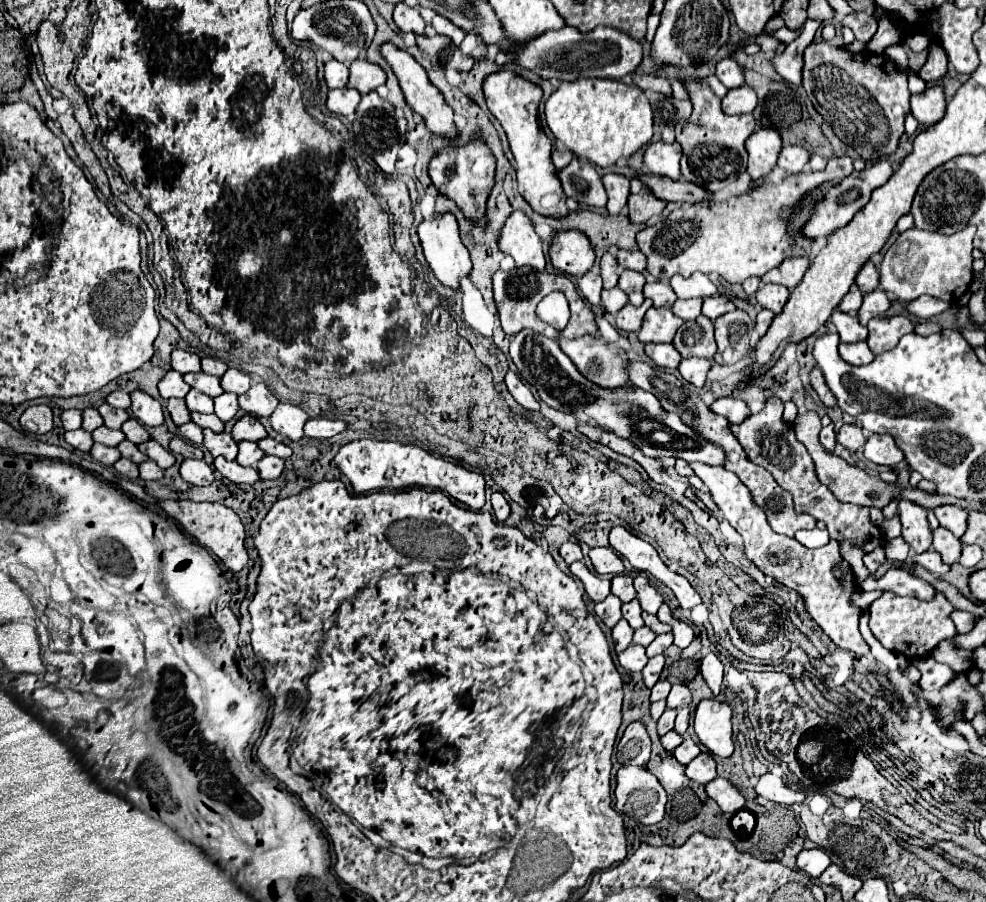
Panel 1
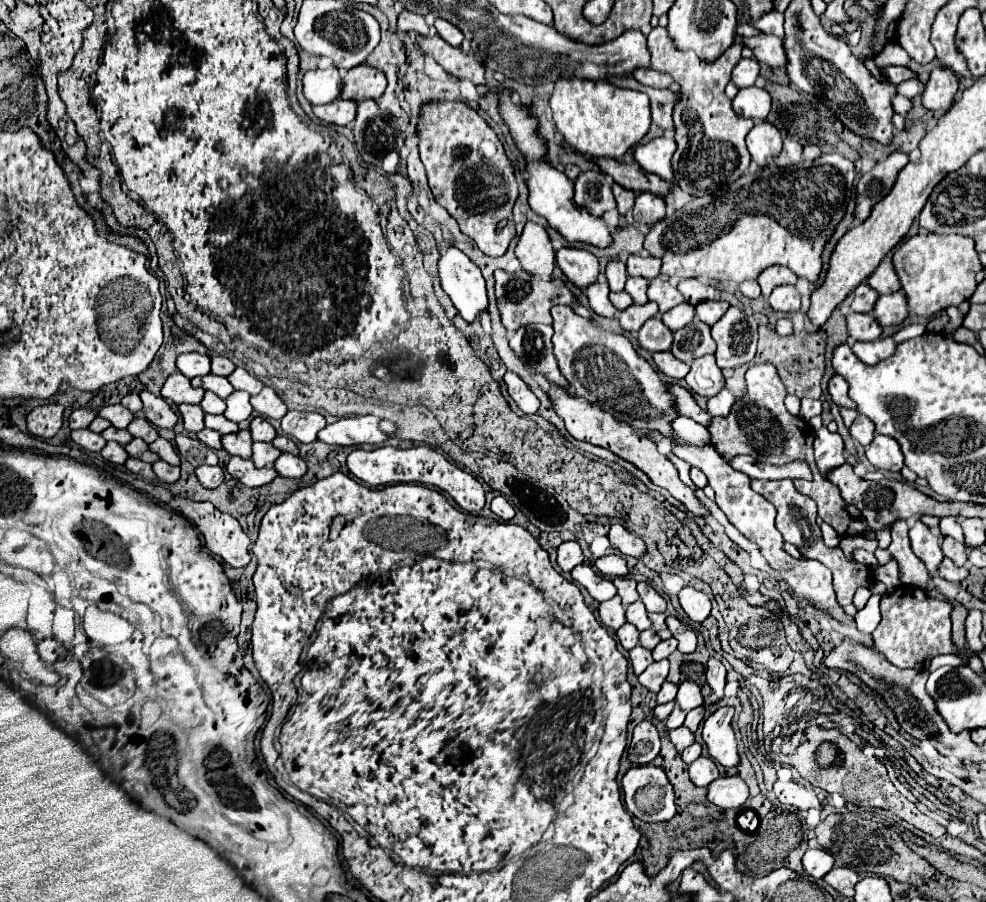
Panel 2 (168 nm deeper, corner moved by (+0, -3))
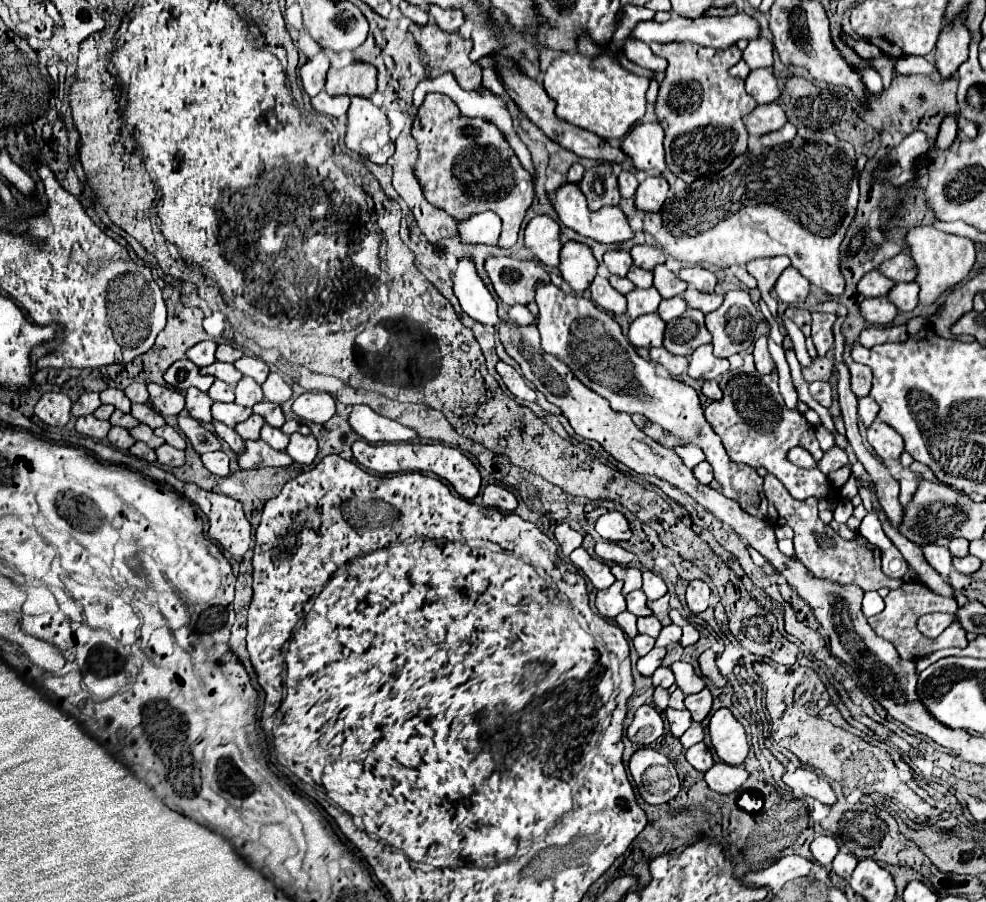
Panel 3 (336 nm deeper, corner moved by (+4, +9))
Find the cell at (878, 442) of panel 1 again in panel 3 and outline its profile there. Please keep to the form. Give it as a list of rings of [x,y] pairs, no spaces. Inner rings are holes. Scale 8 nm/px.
[[[874,420],[874,424],[868,428],[868,442],[882,460],[898,458],[904,452],[902,436],[882,420]]]

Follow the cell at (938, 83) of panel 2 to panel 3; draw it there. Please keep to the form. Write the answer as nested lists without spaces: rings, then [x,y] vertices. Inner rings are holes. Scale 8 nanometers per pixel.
[[[964,16],[952,20],[952,24],[944,24],[936,42],[936,64],[942,78],[950,78],[958,66],[968,60],[968,44],[970,36],[968,28],[964,28]]]

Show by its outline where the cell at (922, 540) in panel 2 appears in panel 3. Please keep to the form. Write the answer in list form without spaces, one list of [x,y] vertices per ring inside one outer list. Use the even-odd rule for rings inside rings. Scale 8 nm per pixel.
[[[926,544],[922,546],[926,560],[930,562],[930,566],[944,578],[948,580],[950,572],[952,572],[952,554],[948,552],[948,548],[936,546],[936,544]]]

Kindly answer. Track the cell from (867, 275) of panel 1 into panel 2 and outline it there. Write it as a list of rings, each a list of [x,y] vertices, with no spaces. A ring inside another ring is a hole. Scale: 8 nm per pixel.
[[[886,256],[880,266],[874,270],[874,274],[866,280],[870,288],[874,288],[880,296],[882,294],[892,294],[892,292],[898,292],[900,290],[900,282],[898,282],[898,276],[892,268],[892,260],[890,256]]]

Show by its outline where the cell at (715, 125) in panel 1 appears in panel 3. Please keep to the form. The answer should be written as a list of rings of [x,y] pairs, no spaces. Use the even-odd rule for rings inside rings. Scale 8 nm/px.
[[[652,42],[650,48],[656,56],[668,60],[666,76],[660,82],[656,98],[656,116],[666,134],[664,150],[666,150],[668,168],[686,184],[692,184],[698,178],[708,178],[724,170],[738,154],[746,152],[748,132],[742,122],[742,116],[746,112],[752,112],[752,108],[756,106],[756,100],[752,100],[752,96],[748,96],[748,92],[744,90],[744,80],[728,74],[728,70],[740,62],[742,52],[738,50],[738,46],[720,50],[720,48],[704,48],[692,42],[672,42],[672,44]]]

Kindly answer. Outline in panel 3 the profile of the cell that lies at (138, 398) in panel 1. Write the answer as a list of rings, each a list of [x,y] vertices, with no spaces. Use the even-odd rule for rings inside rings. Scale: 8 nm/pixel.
[[[148,384],[150,392],[150,404],[154,410],[158,410],[162,416],[178,416],[184,410],[184,394],[174,390],[172,386],[160,386],[160,384]]]

